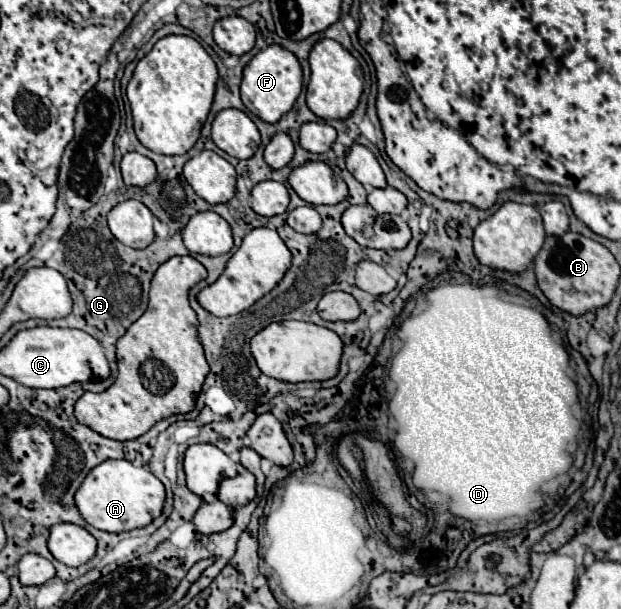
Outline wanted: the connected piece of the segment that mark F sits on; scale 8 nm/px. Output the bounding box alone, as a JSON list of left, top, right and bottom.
[241,44,303,124]

